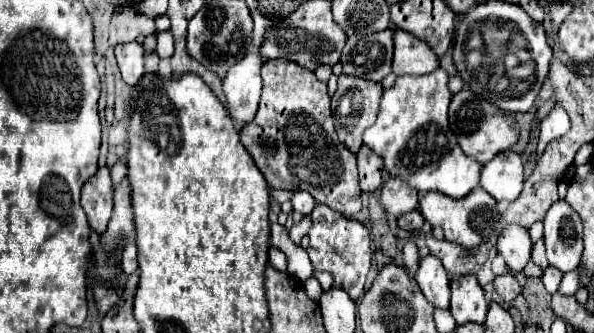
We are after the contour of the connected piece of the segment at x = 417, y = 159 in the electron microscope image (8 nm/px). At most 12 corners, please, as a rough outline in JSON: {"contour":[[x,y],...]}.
{"contour":[[445,69],[397,77],[363,143],[419,193],[461,199],[481,163],[449,127]]}

